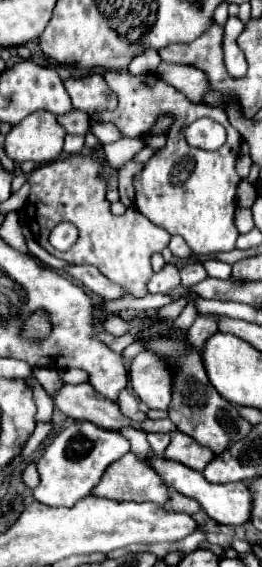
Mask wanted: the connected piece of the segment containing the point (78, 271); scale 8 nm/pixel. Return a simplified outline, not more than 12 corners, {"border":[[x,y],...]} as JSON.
{"border":[[67,265],[65,273],[99,297],[127,295],[91,265]]}

